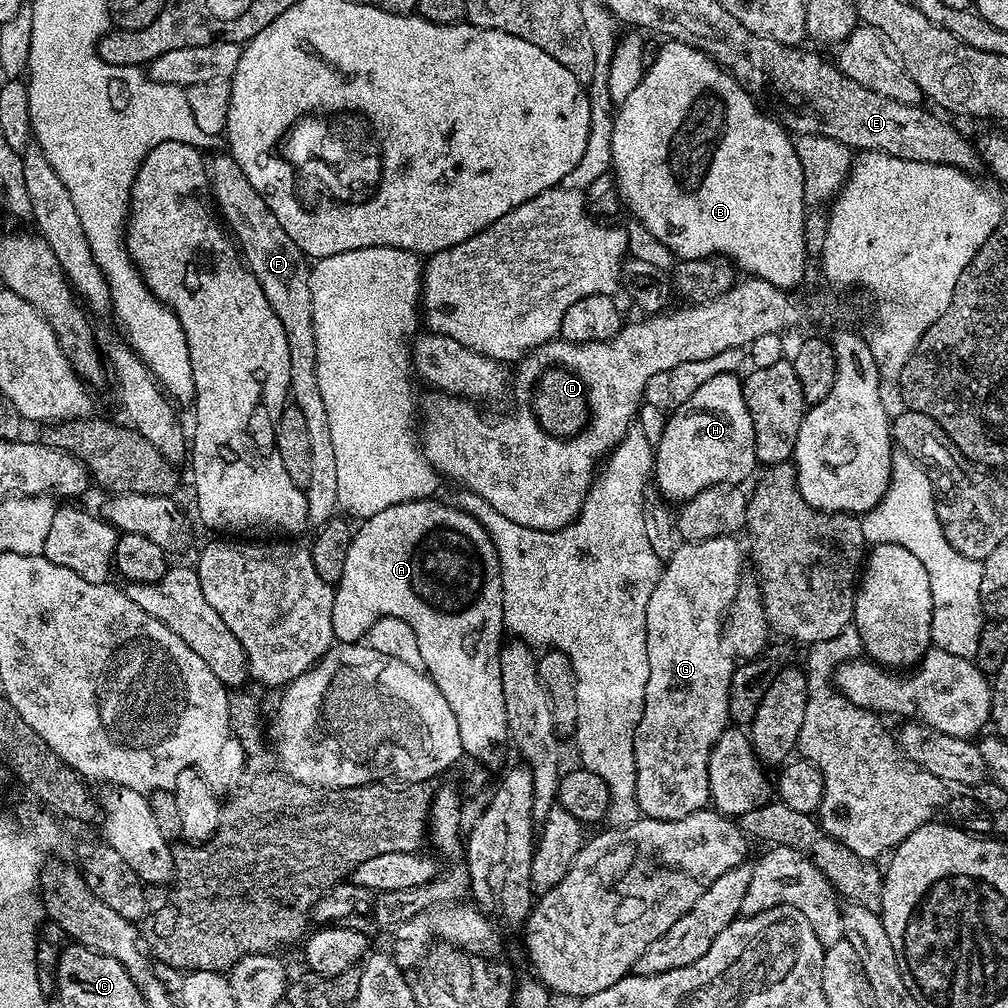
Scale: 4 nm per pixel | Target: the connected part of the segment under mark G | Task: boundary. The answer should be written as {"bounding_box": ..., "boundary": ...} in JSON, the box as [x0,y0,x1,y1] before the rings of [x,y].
{"bounding_box":[634,536,742,820],"boundary":[[[720,536],[681,543],[663,565],[658,586],[654,586],[650,602],[646,602],[646,654],[650,662],[650,678],[646,678],[644,709],[634,734],[634,762],[636,801],[641,813],[649,820],[686,818],[701,811],[710,800],[710,754],[730,724],[728,695],[734,660],[726,647],[724,635],[728,607],[734,602],[734,594],[742,583],[738,540],[732,536]]]}

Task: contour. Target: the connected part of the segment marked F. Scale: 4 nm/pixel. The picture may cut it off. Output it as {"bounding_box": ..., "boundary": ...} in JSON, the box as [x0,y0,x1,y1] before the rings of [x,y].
{"bounding_box":[206,150,338,526],"boundary":[[[221,150],[217,156],[209,155],[206,163],[208,165],[208,187],[211,199],[226,225],[227,231],[234,237],[242,259],[248,269],[258,278],[262,290],[266,294],[266,302],[278,314],[278,322],[282,322],[282,330],[286,330],[286,346],[290,346],[290,393],[291,403],[298,410],[302,410],[306,418],[306,430],[310,437],[310,482],[304,489],[304,497],[308,503],[308,522],[312,526],[321,526],[331,520],[338,512],[338,466],[334,463],[334,438],[330,430],[330,422],[333,417],[328,413],[328,404],[324,401],[324,392],[320,389],[320,376],[316,373],[316,367],[320,364],[320,348],[316,345],[316,332],[318,325],[314,322],[314,302],[310,294],[310,282],[308,273],[310,271],[309,257],[282,230],[278,218],[274,218],[274,210],[266,206],[262,194],[250,186],[250,178],[242,174],[242,166],[227,151]]]}

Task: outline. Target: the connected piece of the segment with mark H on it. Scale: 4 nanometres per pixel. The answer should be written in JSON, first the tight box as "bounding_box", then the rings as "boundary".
{"bounding_box":[654,372,758,502],"boundary":[[[736,372],[714,374],[695,394],[690,394],[671,413],[672,417],[660,432],[660,441],[654,444],[654,484],[661,496],[668,502],[687,502],[696,499],[700,492],[715,484],[743,485],[743,480],[758,468],[754,450],[754,422],[750,422],[750,410],[746,410],[744,385]]]}

